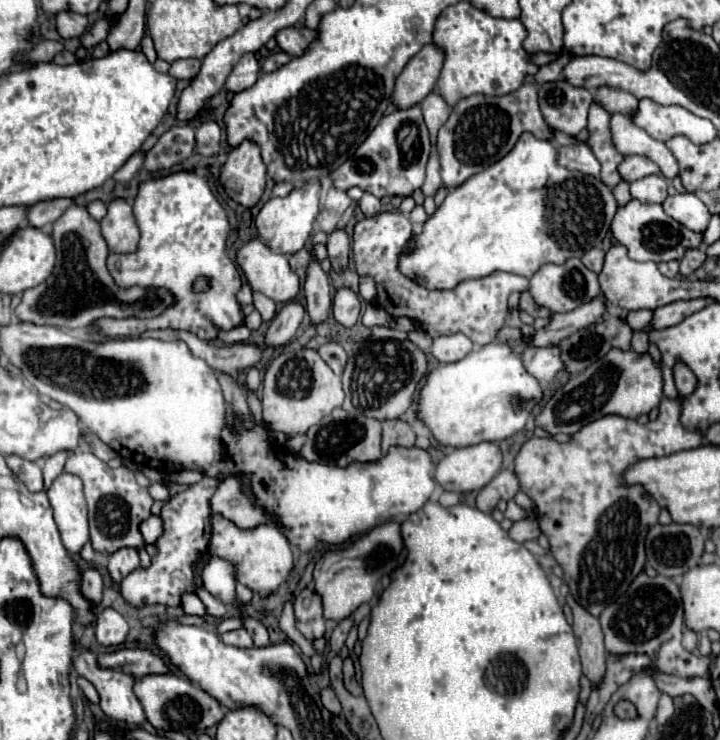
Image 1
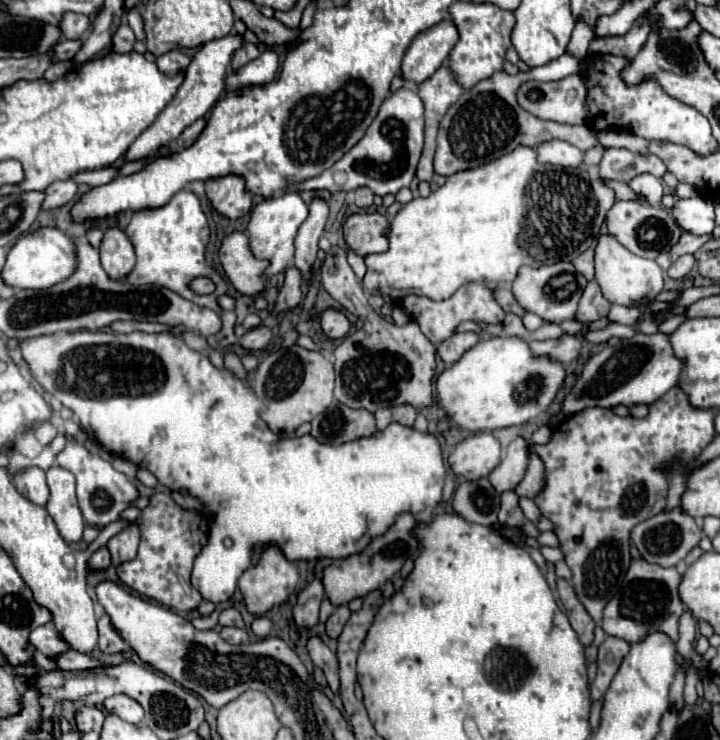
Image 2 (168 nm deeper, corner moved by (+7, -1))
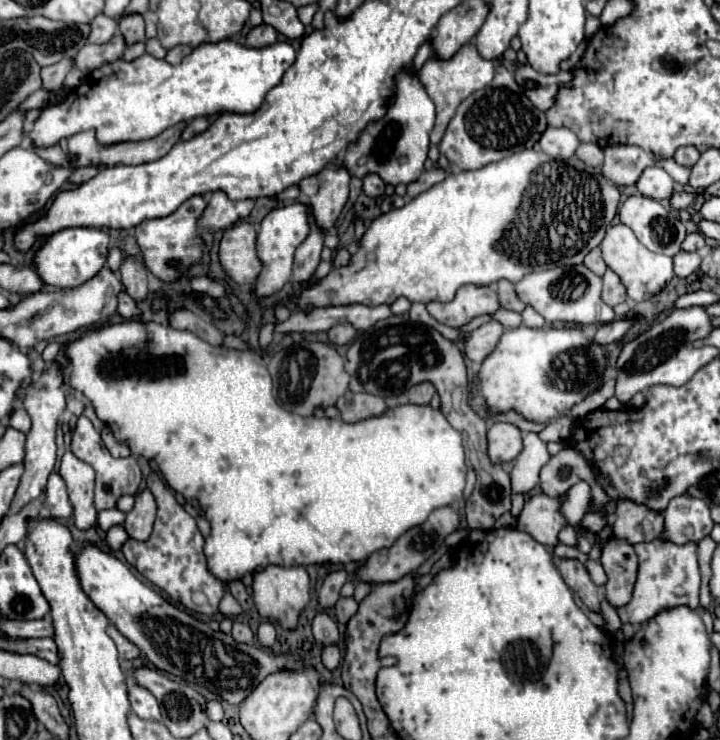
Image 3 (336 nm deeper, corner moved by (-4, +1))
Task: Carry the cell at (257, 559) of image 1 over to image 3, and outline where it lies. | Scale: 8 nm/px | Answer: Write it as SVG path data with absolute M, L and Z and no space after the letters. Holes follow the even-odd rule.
M277 567L263 569L253 575L253 599L257 611L263 619L277 621L283 629L295 629L299 621L299 613L309 603L309 575L305 567Z

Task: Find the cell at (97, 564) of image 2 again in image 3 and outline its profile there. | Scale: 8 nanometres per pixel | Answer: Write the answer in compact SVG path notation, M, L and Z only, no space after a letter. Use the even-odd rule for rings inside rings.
M115 525L115 527L111 527L109 531L107 531L107 545L111 547L111 549L121 549L121 545L127 541L127 531L125 531L125 527L123 525Z

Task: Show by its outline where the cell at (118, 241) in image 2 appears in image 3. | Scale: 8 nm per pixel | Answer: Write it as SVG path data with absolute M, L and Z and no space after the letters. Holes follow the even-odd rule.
M123 259L121 265L121 283L125 291L135 299L135 301L145 301L149 297L147 289L147 269L141 259Z

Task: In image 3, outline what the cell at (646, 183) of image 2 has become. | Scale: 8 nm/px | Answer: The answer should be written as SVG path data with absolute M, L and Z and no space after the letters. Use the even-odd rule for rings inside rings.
M657 165L647 167L635 185L645 197L651 197L657 201L669 199L673 193L673 179L667 175L663 167L657 167Z

